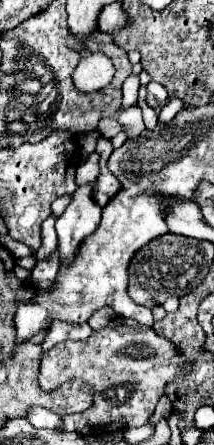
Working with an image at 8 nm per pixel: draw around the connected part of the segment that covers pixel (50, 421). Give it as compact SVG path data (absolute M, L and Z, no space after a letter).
M35 406L35 408L29 408L27 410L27 416L25 416L35 428L57 428L61 424L61 416L43 408L43 406Z

